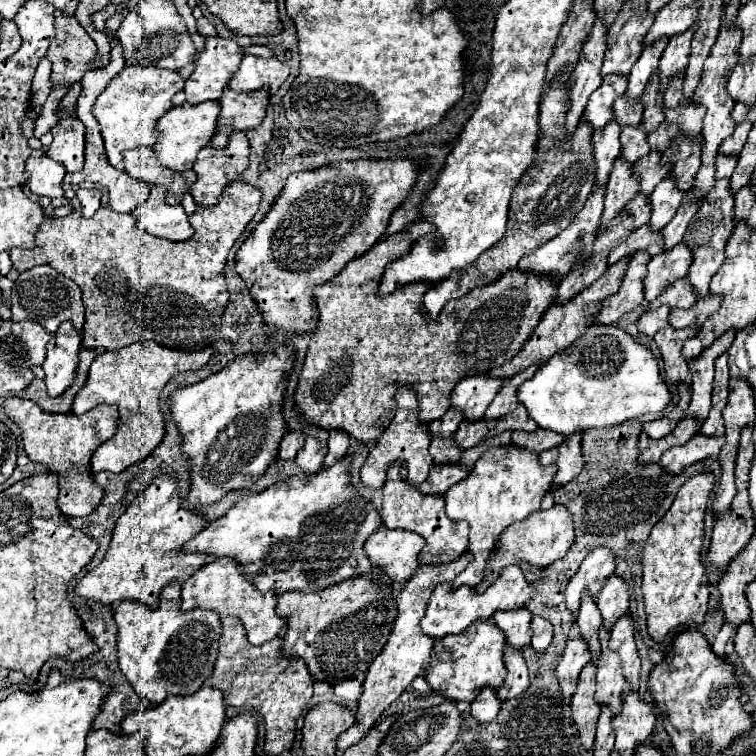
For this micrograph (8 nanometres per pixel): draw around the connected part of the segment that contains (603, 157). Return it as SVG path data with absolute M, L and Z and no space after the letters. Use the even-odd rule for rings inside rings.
M610 121L604 129L594 131L592 135L592 147L594 147L594 159L596 159L596 187L606 187L610 169L620 155L620 127L616 121Z

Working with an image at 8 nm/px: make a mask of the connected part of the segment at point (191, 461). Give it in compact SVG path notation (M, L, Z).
M280 347L264 357L238 357L222 371L170 395L168 407L182 437L180 449L188 457L190 493L186 501L190 507L210 505L230 491L248 489L266 473L286 433L282 399L292 363L294 351L288 347Z

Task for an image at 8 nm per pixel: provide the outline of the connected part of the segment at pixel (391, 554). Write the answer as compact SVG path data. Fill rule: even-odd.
M380 527L374 531L366 543L364 551L374 567L378 567L388 581L408 581L416 567L416 555L424 547L424 539L416 533L402 529L386 529Z

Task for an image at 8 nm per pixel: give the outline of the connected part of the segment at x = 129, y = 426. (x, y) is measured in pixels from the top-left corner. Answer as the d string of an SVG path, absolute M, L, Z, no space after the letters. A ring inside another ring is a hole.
M136 341L118 351L104 351L102 355L98 355L90 365L84 387L76 393L72 401L72 413L74 411L86 413L94 405L110 403L118 407L120 423L116 435L104 441L94 451L90 459L90 471L120 473L128 465L144 459L162 441L164 435L164 417L158 407L158 397L162 387L168 383L168 379L174 373L202 369L212 353L214 353L212 347L206 347L202 351L176 351L176 349L166 349L154 341Z

